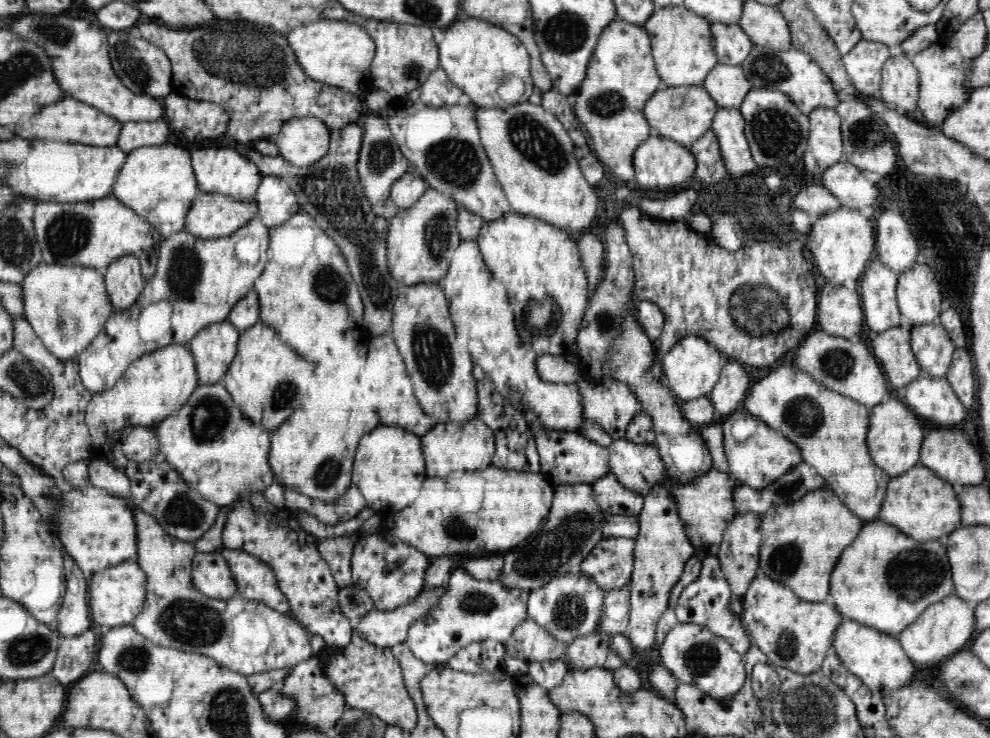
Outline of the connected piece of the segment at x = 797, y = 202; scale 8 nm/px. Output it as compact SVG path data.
M821 184L802 187L793 197L792 207L802 209L814 220L829 210L836 210L842 206L833 194Z

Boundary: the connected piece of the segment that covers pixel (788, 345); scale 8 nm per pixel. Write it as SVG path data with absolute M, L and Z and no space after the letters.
M628 208L626 210L626 216L620 220L622 228L626 230L625 240L628 243L631 255L632 255L632 268L633 268L633 296L637 301L649 301L656 304L660 311L663 313L663 330L660 338L657 342L657 350L666 354L681 343L688 336L696 336L699 339L703 339L716 346L716 348L724 354L727 354L731 361L738 364L754 365L754 367L770 367L775 364L778 358L782 358L788 350L792 348L800 348L800 344L810 335L810 330L817 329L816 317L817 317L817 301L819 292L816 290L816 284L814 284L814 277L810 275L808 269L808 263L804 259L803 253L807 253L803 249L802 244L792 244L790 246L790 252L784 252L784 256L780 256L780 264L778 264L778 256L774 258L776 250L772 248L772 258L768 258L768 244L766 244L766 258L764 258L764 264L762 264L762 258L758 252L758 248L745 248L740 247L736 251L728 251L723 247L720 247L715 239L710 234L704 234L700 231L688 228L686 221L672 221L661 220L654 222L650 220L648 213L642 214L638 208Z

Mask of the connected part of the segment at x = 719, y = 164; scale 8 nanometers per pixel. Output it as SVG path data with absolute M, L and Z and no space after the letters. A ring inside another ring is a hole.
M712 129L704 133L689 149L697 162L694 177L714 182L722 180L728 173L718 139Z

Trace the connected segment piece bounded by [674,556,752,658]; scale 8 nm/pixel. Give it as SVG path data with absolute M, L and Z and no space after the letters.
M705 556L700 558L702 568L700 576L697 580L685 587L676 598L674 602L674 613L680 623L692 623L700 626L705 626L711 630L716 636L728 641L728 644L738 652L738 654L746 655L752 642L746 634L745 628L741 623L741 619L737 618L734 614L729 614L728 603L733 594L730 585L725 580L724 573L721 571L719 560L717 556Z

